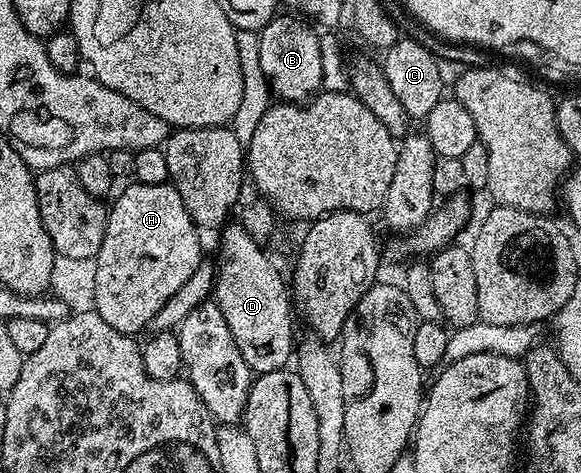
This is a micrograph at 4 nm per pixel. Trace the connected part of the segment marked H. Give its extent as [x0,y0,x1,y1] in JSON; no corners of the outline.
[94,181,205,335]

